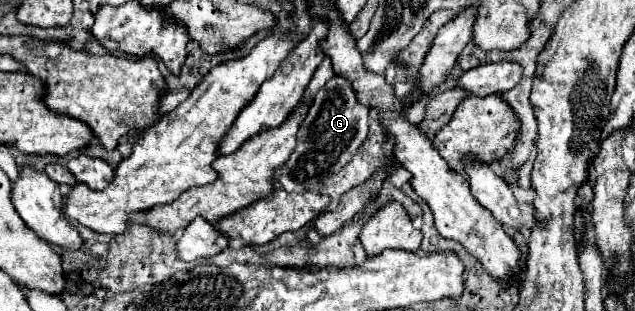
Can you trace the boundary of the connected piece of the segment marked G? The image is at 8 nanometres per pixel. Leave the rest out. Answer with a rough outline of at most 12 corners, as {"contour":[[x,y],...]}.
{"contour":[[336,74],[316,94],[278,182],[316,190],[368,136],[370,108]]}

